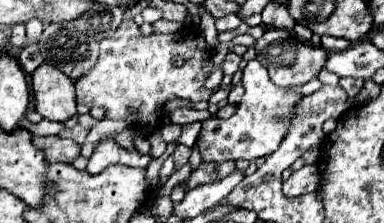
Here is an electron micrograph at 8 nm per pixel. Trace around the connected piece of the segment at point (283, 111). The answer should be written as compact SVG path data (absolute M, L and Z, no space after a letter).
M248 61L244 67L244 97L238 103L234 115L230 119L210 117L202 123L202 139L198 141L198 151L202 161L226 161L226 159L248 159L254 161L258 157L268 157L278 149L286 129L290 129L290 121L294 119L294 105L302 99L296 89L276 87L266 73L266 67L260 61Z

